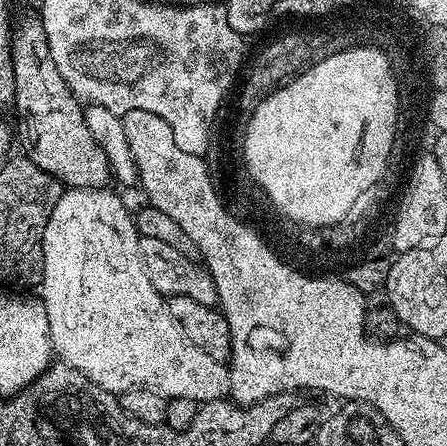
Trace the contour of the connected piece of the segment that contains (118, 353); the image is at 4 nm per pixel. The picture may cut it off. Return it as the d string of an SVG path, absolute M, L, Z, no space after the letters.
M78 187L63 190L62 196L52 209L52 217L48 217L48 225L44 229L42 238L44 273L40 284L40 298L48 313L48 333L53 354L72 369L84 373L84 377L88 377L88 381L100 385L100 389L110 391L117 396L130 389L152 389L156 393L165 395L167 399L188 397L199 405L221 400L230 390L227 368L219 360L208 357L208 353L204 353L204 349L196 349L196 345L192 345L192 341L188 341L184 329L175 321L172 313L168 313L166 299L155 289L152 281L148 281L148 273L144 269L144 261L140 257L140 245L138 244L140 236L138 228L134 225L134 215L122 204L121 197L110 190Z

